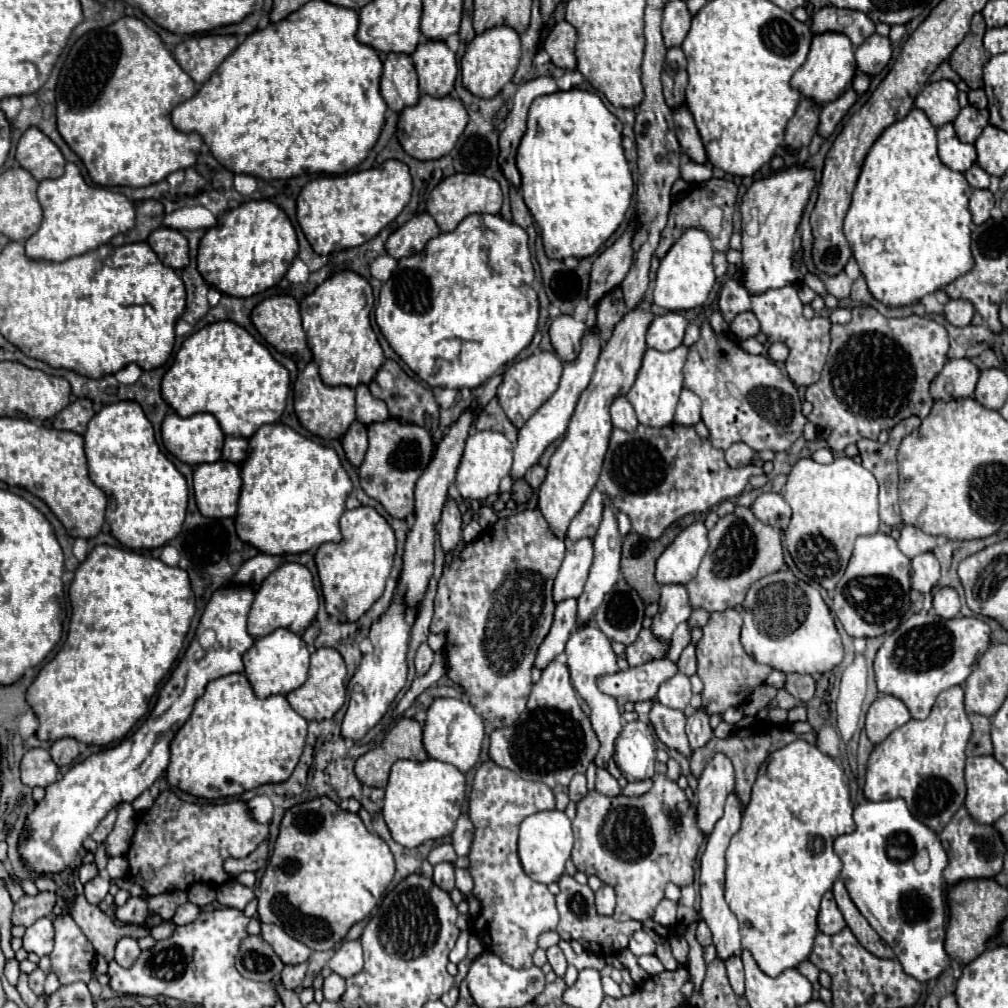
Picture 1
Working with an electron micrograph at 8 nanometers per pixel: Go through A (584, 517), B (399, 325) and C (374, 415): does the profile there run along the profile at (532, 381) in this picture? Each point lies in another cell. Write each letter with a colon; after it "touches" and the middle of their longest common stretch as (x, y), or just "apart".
A: apart
B: touches (508, 364)
C: apart

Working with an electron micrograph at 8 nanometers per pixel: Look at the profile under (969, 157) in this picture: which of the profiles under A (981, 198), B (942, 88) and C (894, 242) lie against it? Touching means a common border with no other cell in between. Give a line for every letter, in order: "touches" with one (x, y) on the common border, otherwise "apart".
A: apart
B: touches (944, 124)
C: touches (940, 158)

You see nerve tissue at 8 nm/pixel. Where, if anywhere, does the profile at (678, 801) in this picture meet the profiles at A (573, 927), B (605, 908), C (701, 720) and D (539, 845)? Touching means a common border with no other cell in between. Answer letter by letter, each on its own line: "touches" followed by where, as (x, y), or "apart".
A: touches (626, 920)
B: touches (615, 895)
C: apart
D: touches (573, 839)

